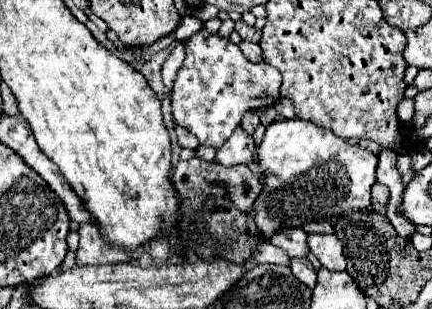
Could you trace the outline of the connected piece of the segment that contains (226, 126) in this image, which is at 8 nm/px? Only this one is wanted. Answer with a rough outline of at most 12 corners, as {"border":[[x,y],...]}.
{"border":[[202,29],[170,93],[176,125],[218,149],[278,101],[278,69]]}

